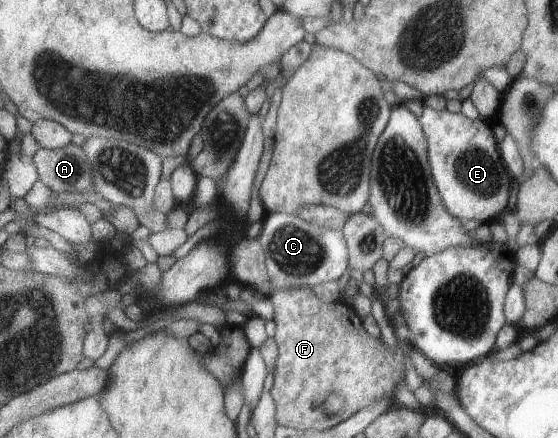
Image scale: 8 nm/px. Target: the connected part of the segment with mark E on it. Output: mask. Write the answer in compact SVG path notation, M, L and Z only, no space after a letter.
M426 105L418 118L427 136L431 173L445 209L462 221L495 221L507 207L514 180L501 159L492 125L480 117L473 120L461 112L435 110Z

